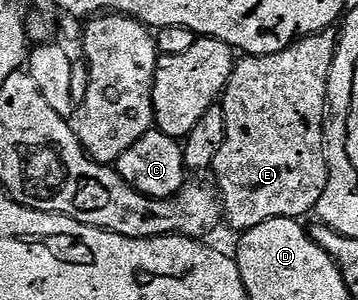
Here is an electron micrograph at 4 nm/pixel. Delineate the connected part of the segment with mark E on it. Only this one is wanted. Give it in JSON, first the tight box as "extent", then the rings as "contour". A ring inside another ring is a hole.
{"extent":[212,31,338,233],"contour":[[[333,31],[304,36],[280,54],[243,55],[235,63],[234,73],[220,97],[224,110],[224,142],[214,159],[212,175],[218,179],[217,191],[225,223],[244,233],[260,222],[272,218],[302,218],[305,212],[323,203],[322,195],[330,181],[326,163],[326,130],[328,123],[328,78],[338,49]]]}

